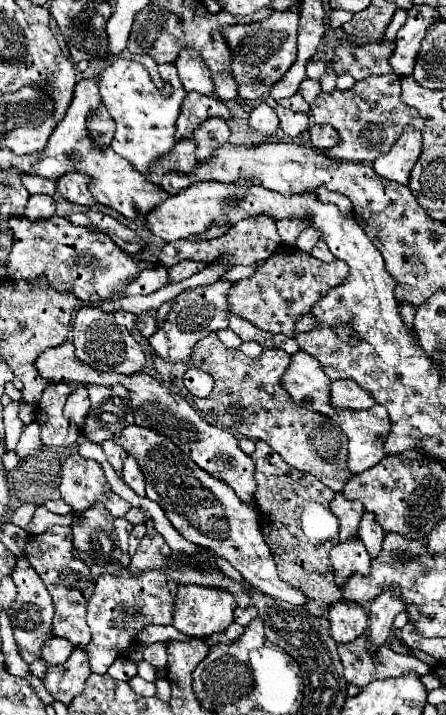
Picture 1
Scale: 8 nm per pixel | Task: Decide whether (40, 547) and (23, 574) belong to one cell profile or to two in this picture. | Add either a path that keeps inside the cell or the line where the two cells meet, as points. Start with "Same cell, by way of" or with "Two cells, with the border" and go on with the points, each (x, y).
Two cells, with the border (25, 555), (30, 565), (44, 582), (48, 593), (52, 596), (55, 607), (51, 626), (53, 636)

